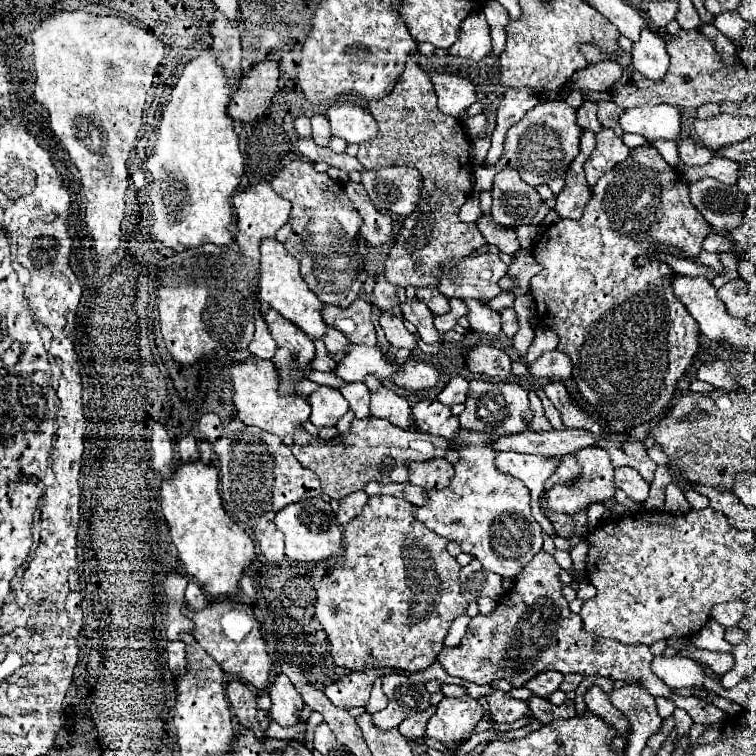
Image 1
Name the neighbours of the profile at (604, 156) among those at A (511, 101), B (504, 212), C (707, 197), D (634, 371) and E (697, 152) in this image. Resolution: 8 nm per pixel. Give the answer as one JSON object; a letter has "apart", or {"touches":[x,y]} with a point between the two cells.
{"A":"apart","B":"apart","C":"apart","D":{"touches":[611,169]},"E":"apart"}

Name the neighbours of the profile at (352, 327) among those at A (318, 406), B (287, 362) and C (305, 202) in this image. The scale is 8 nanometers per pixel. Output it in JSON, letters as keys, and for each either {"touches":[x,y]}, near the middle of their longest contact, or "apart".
{"A":"apart","B":"apart","C":{"touches":[343,306]}}

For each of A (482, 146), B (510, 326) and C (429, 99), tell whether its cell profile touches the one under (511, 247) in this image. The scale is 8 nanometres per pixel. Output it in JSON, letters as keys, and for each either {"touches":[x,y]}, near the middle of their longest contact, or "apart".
{"A":"apart","B":"apart","C":{"touches":[480,232]}}

